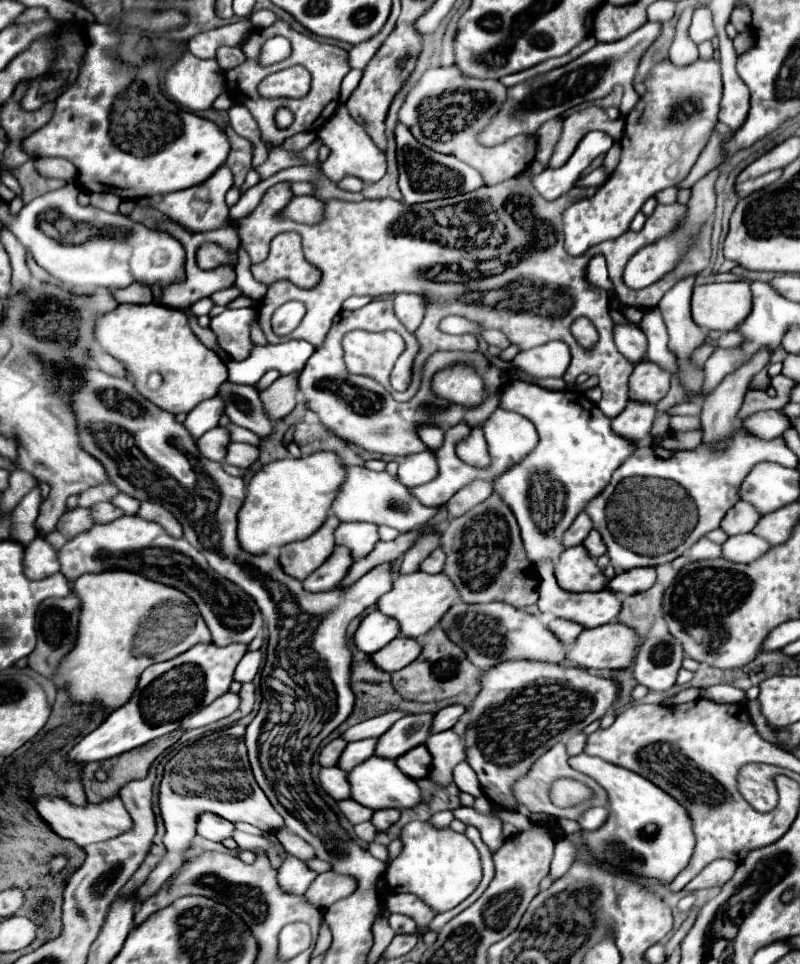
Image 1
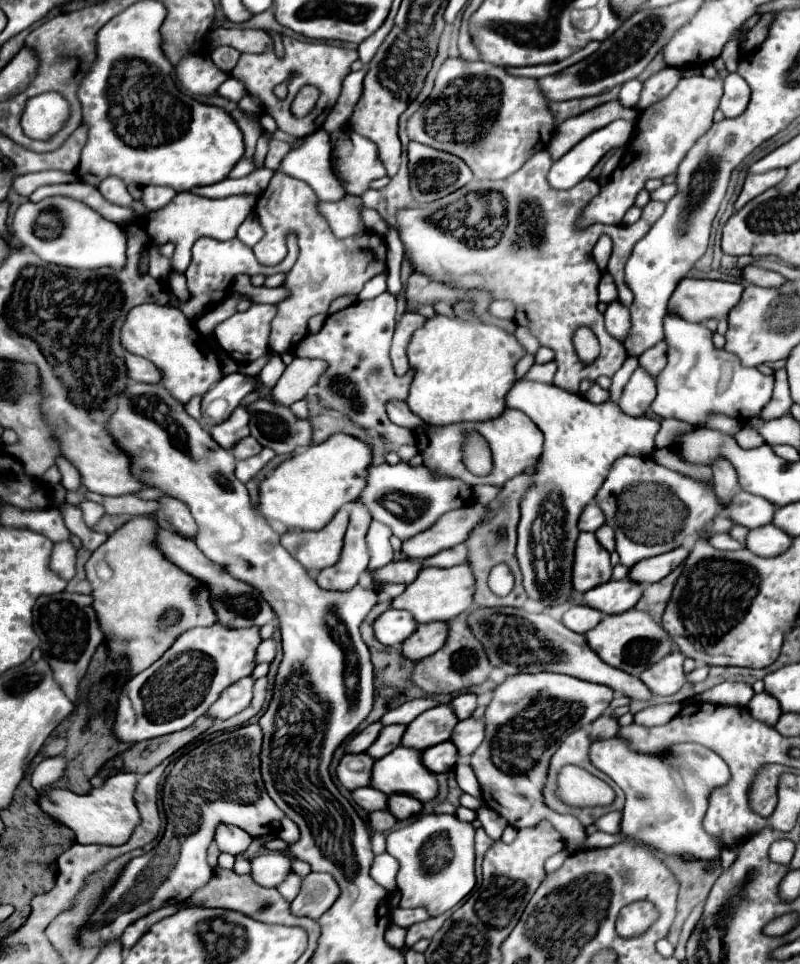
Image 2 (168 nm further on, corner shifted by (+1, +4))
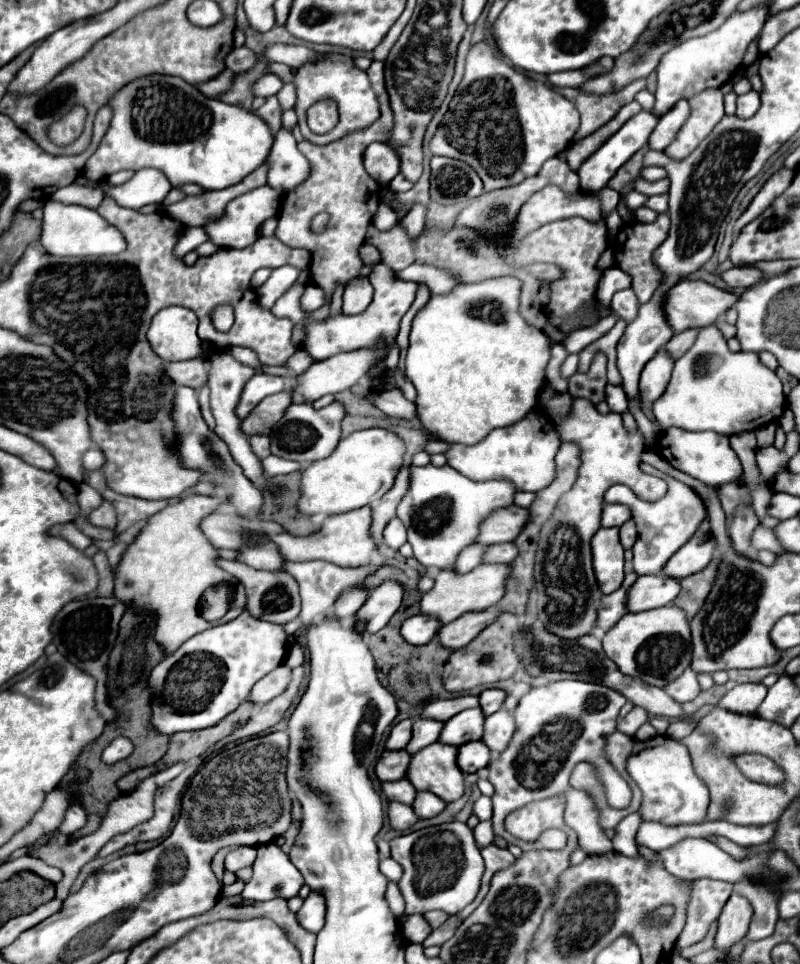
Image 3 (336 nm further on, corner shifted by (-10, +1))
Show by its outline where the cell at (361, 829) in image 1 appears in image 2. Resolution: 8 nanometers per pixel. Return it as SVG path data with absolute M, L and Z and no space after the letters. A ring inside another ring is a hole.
M377 811L369 815L369 825L373 831L387 831L397 823L397 819L389 811Z

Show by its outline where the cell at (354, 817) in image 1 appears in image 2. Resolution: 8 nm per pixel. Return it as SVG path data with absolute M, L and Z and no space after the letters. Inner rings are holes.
M371 787L355 789L355 791L353 791L353 801L355 801L363 811L367 811L367 813L387 809L387 795L377 793L377 791L371 789Z

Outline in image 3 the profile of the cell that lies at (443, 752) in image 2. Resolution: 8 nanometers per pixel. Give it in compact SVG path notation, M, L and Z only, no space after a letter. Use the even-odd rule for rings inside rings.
M482 740L462 744L458 750L458 766L466 774L484 768L488 764L488 760L490 760L490 750Z

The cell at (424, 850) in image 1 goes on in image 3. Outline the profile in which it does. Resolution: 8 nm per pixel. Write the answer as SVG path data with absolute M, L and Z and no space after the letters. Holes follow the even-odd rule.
M454 820L392 838L390 850L392 858L404 870L402 878L398 880L398 888L404 896L408 916L426 914L430 910L444 910L452 916L476 898L480 876L484 872L484 860L480 856L480 848L474 842L472 830L464 822Z

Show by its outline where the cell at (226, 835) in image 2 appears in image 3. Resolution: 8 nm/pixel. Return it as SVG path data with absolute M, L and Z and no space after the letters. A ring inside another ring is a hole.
M240 846L236 850L232 850L226 860L224 860L224 868L228 872L238 872L240 868L248 868L254 864L254 858L256 858L256 848L250 848L250 846Z

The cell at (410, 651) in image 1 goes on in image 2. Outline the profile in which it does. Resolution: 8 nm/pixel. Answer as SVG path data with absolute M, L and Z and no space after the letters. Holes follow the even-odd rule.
M425 623L415 629L407 641L401 643L401 655L411 661L421 661L427 655L433 655L447 637L447 623Z

